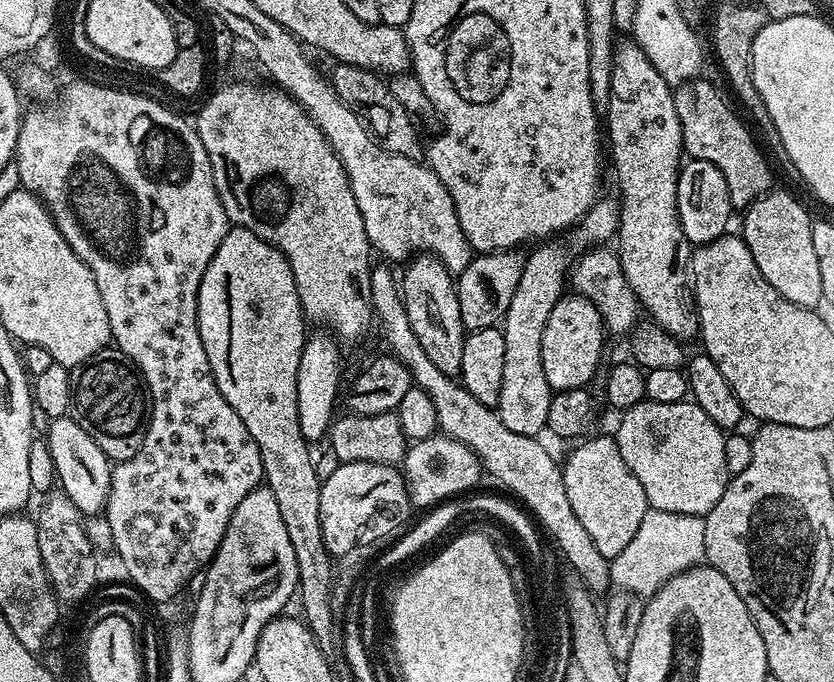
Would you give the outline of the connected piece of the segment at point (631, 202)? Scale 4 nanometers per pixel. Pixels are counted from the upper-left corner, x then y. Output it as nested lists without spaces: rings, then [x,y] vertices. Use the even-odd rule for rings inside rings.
[[[622,39],[615,45],[615,52],[612,56],[612,77],[610,78],[609,102],[606,109],[606,144],[612,147],[612,164],[616,167],[616,180],[620,183],[620,192],[618,191],[620,202],[620,230],[618,233],[618,241],[620,240],[620,248],[618,247],[618,255],[620,257],[620,265],[624,271],[628,285],[632,293],[636,295],[636,299],[640,301],[641,307],[645,313],[648,312],[653,316],[651,318],[660,328],[664,329],[671,336],[675,336],[680,342],[686,340],[697,339],[700,330],[700,316],[696,313],[696,301],[694,299],[693,289],[690,287],[690,245],[686,234],[682,230],[682,222],[678,218],[678,178],[682,161],[685,159],[684,139],[682,138],[682,122],[678,122],[678,110],[676,109],[676,97],[674,95],[673,85],[666,82],[666,78],[662,78],[662,74],[658,74],[658,70],[654,70],[654,62],[650,62],[650,58],[646,58],[646,54],[635,39]]]

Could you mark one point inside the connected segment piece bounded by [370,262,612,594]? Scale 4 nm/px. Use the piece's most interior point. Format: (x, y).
(517, 461)

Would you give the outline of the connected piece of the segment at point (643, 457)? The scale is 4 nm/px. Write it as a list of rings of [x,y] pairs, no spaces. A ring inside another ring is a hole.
[[[646,398],[632,408],[623,409],[621,416],[624,417],[614,431],[614,439],[626,466],[630,466],[634,478],[642,482],[642,490],[646,490],[649,509],[705,517],[718,506],[718,498],[722,498],[730,479],[724,440],[726,432],[710,422],[706,410],[688,398],[678,402],[654,402]]]

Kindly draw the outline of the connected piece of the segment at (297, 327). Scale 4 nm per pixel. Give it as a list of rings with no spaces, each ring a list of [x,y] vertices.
[[[229,227],[226,238],[222,238],[222,246],[218,246],[218,250],[206,266],[206,274],[202,274],[202,282],[198,286],[198,334],[202,334],[202,346],[206,346],[206,358],[210,362],[214,382],[218,386],[218,390],[222,390],[222,398],[226,398],[226,402],[230,402],[230,406],[234,406],[234,414],[238,414],[238,418],[242,418],[246,430],[250,430],[250,438],[254,438],[254,442],[258,442],[258,450],[262,454],[262,462],[264,463],[263,483],[272,491],[274,498],[278,501],[278,510],[282,510],[282,520],[286,522],[286,534],[290,534],[290,546],[294,546],[294,558],[298,558],[298,574],[300,575],[298,604],[300,600],[304,612],[302,613],[303,619],[321,652],[330,658],[334,656],[334,652],[337,653],[340,640],[340,630],[337,621],[336,624],[334,622],[332,612],[334,559],[326,550],[326,542],[322,538],[322,522],[318,514],[318,498],[320,497],[322,476],[321,473],[316,473],[316,464],[312,461],[311,450],[308,449],[311,448],[309,441],[302,438],[302,430],[298,427],[298,362],[302,358],[302,350],[306,339],[304,327],[306,327],[304,311],[302,310],[302,302],[298,298],[298,286],[294,282],[294,270],[290,270],[290,262],[274,245],[267,244],[265,240],[258,238],[258,234],[254,234],[245,228]]]

